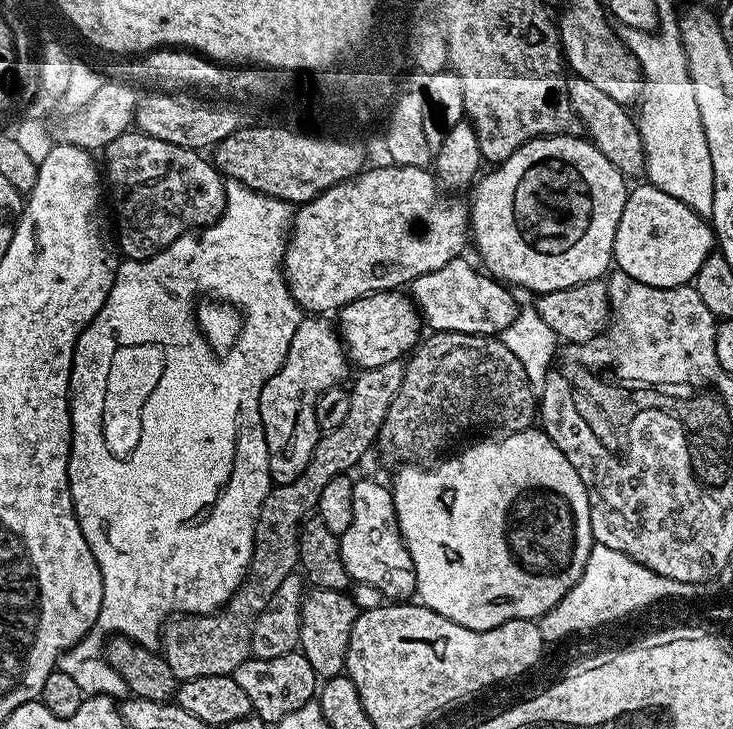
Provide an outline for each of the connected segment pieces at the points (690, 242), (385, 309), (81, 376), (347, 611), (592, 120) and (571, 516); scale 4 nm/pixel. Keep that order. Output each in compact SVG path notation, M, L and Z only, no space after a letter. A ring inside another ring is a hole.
M647 182L640 183L629 191L626 206L622 206L622 218L618 218L612 247L615 267L646 286L691 285L702 262L713 255L712 225L678 198L670 198L666 190L658 190L658 186Z
M400 290L372 292L339 309L338 331L344 341L349 361L357 369L386 366L386 362L404 360L422 339L420 312L412 303L411 295Z
M228 182L228 183L225 183L225 185L224 185L224 193L225 193L225 194L226 194L226 202L225 202L225 203L224 203L224 212L223 212L223 213L222 213L222 214L221 214L221 215L220 215L220 217L219 217L219 218L218 218L218 219L217 219L217 220L215 220L215 222L213 222L213 224L209 224L209 225L208 225L208 227L207 227L207 228L202 228L202 229L199 229L199 230L193 230L193 231L191 231L191 232L188 232L188 233L186 233L186 235L184 235L184 236L180 236L180 237L178 237L178 238L177 238L177 239L176 239L176 240L175 240L175 241L174 241L174 242L170 242L170 246L166 246L166 247L165 247L165 248L163 248L163 249L162 249L162 251L161 251L161 252L159 252L159 253L158 253L158 254L154 254L154 255L153 255L153 256L151 256L151 257L150 257L150 258L146 258L146 259L145 259L145 260L129 260L129 259L127 259L127 258L124 258L124 259L121 259L121 262L120 262L120 268L119 268L119 270L117 270L117 271L116 271L116 277L115 277L115 278L114 278L114 286L113 286L113 287L112 287L112 289L111 289L111 290L110 290L110 294L109 294L109 295L108 295L108 297L107 297L107 298L106 298L106 302L105 302L105 303L104 303L104 305L103 305L103 306L102 306L102 310L98 310L98 314L97 314L97 315L96 315L96 317L95 317L95 318L93 318L93 319L92 319L92 321L90 321L90 322L89 322L89 324L88 324L88 325L87 325L87 326L86 326L86 330L82 330L82 334L81 334L81 335L80 335L80 337L79 337L79 338L78 338L78 342L77 342L77 343L76 343L76 345L75 345L75 346L74 346L74 358L73 358L73 359L72 359L72 373L71 373L71 374L70 374L70 386L69 386L69 387L68 387L68 405L69 405L69 406L70 406L70 410L71 410L71 411L72 411L72 434L73 434L73 437L75 437L75 439L76 439L76 440L77 440L77 441L79 441L79 442L76 442L76 443L73 443L73 446L72 446L72 449L71 449L71 450L70 450L70 458L69 458L69 459L68 459L68 485L69 485L69 486L70 486L70 494L71 494L71 495L72 495L72 505L73 505L73 506L74 506L74 507L76 507L76 521L77 521L77 522L78 522L78 526L79 526L79 527L80 527L80 529L81 529L81 530L82 530L82 534L83 534L83 535L84 535L84 537L85 537L85 538L86 538L86 542L87 542L87 543L88 543L88 545L89 545L89 546L90 546L90 550L91 550L91 551L92 551L92 553L93 553L93 554L94 554L94 558L95 558L95 559L96 559L96 561L97 561L97 562L98 562L98 570L99 570L99 571L100 571L100 573L101 573L101 574L102 574L102 586L103 586L103 587L104 587L104 593L103 593L103 594L102 594L102 610L101 610L101 611L100 611L100 613L99 613L99 614L98 614L98 618L97 618L97 619L96 619L96 620L95 620L95 624L94 624L94 626L93 626L93 627L92 627L92 628L91 628L91 629L90 629L90 630L89 630L89 631L88 631L88 633L87 633L87 635L85 635L85 636L84 636L84 638L83 638L83 640L80 640L80 641L79 641L79 643L78 643L78 644L76 644L76 645L75 645L75 647L73 647L73 648L71 648L71 649L69 649L69 650L68 650L68 651L67 651L67 652L64 652L64 653L63 653L63 655L61 655L61 656L60 656L60 657L59 657L59 659L58 659L58 660L57 660L57 671L60 671L60 672L62 672L62 673L64 673L64 674L69 674L69 676L70 676L70 678L74 678L74 682L78 682L78 686L79 686L79 687L80 687L80 689L82 689L82 691L84 691L84 695L85 695L85 697L89 697L89 696L111 696L111 697L113 697L113 698L124 698L124 697L127 697L127 696L128 696L128 695L129 695L129 691L128 691L128 687L127 687L127 686L126 686L126 682L125 682L125 681L124 681L124 679L123 679L123 678L121 678L121 676L119 676L119 675L118 675L118 674L117 674L117 672L115 672L115 670L113 670L113 668L112 668L112 667L110 667L110 666L109 666L109 664L108 664L108 661L107 661L107 659L105 659L105 657L104 657L104 656L103 656L103 655L102 655L102 653L103 653L103 650L104 650L104 649L105 649L105 646L106 646L106 636L125 636L125 637L126 637L126 638L127 638L127 639L128 639L128 640L133 640L133 642L135 642L135 643L136 643L136 644L140 644L140 645L141 645L141 647L143 647L143 648L151 648L151 649L155 649L155 648L156 648L156 647L157 647L157 644L158 644L158 641L159 641L159 640L160 640L160 639L161 639L161 636L162 636L162 632L161 632L161 629L163 629L163 627L164 627L164 625L165 625L165 624L167 624L167 623L168 623L168 621L169 621L169 620L171 620L171 619L173 619L173 618L175 618L175 617L177 617L177 616L179 616L179 615L181 615L181 614L187 614L187 615L189 615L189 616L208 616L208 615L209 615L209 614L210 614L210 613L212 613L212 612L219 612L219 611L220 611L220 609L221 609L221 608L223 608L223 607L224 607L224 605L225 605L225 604L227 604L227 603L228 603L228 599L230 599L230 597L231 597L231 596L234 596L234 595L235 595L235 594L236 594L236 591L237 591L237 590L238 590L238 589L239 589L239 588L240 588L240 584L241 584L241 582L243 582L243 580L244 580L244 578L245 578L245 576L247 576L247 575L248 575L248 567L249 567L249 566L250 566L250 562L251 562L251 561L252 561L252 551L253 551L253 550L254 550L254 530L255 530L255 529L256 529L256 519L257 519L257 518L258 518L258 514L259 514L259 513L260 513L260 507L261 507L261 506L262 506L262 505L263 505L263 504L264 504L264 503L265 503L265 502L266 502L266 498L267 498L267 497L268 497L268 495L269 495L269 494L271 494L271 492L272 492L272 489L273 489L273 487L274 487L274 485L273 485L273 483L272 483L272 475L271 475L271 474L270 474L270 454L269 454L269 453L268 453L268 451L267 451L267 450L266 450L266 434L265 434L265 433L264 433L264 431L263 431L263 430L262 430L262 414L261 414L261 413L260 413L260 395L261 395L261 394L262 394L262 386L266 386L266 382L270 382L270 378L274 378L274 374L275 374L275 373L276 373L276 371L278 371L278 370L279 370L279 369L280 369L280 367L281 367L281 366L282 366L282 362L283 362L283 361L284 361L284 359L285 359L285 358L286 358L286 350L290 350L290 338L294 338L294 330L298 330L298 326L299 326L299 325L300 325L300 322L301 322L301 319L302 319L302 309L301 309L301 307L300 307L300 305L299 305L299 304L297 304L297 303L296 303L296 300L295 300L295 298L293 298L293 296L292 296L292 295L291 295L291 294L290 294L290 290L289 290L289 289L288 289L288 284L287 284L287 283L286 283L286 282L285 282L285 280L284 280L284 269L283 269L283 267L284 267L284 247L286 247L286 246L287 246L287 245L288 245L288 238L289 238L289 235L290 235L290 229L291 229L291 226L292 226L292 217L293 217L293 215L294 215L294 208L293 208L293 205L291 205L291 204L287 204L287 202L285 202L285 200L279 200L279 199L278 199L278 198L274 198L274 197L273 197L273 196L267 196L267 195L266 195L266 194L262 194L262 193L261 193L261 192L255 192L255 191L254 191L254 190L250 190L250 189L249 189L249 188L247 188L247 187L246 187L246 185L245 185L245 184L237 184L237 183L235 183L235 182ZM199 291L200 291L200 292L209 292L209 294L210 294L210 295L212 295L212 296L217 296L217 298L218 298L218 299L220 299L220 300L225 300L225 302L226 302L226 303L228 303L228 304L233 304L233 306L234 306L234 307L236 307L236 308L240 308L240 312L241 312L241 314L242 314L242 315L244 315L244 325L242 325L242 326L241 326L241 328L240 328L240 318L239 318L239 316L238 316L238 314L237 314L237 312L236 312L236 311L235 311L235 310L234 310L234 309L233 309L233 308L232 308L232 307L231 307L231 306L230 306L230 305L228 305L228 304L224 304L224 303L222 303L222 302L204 302L204 303L202 303L202 304L201 304L201 305L200 305L200 306L199 306L199 308L198 308L198 322L197 322L197 320L196 320L196 318L195 318L195 316L194 316L194 315L193 315L193 314L194 314L194 308L193 308L193 306L192 306L192 300L191 300L191 297L192 297L192 298L194 298L194 297L196 297L196 296L197 296L197 294L198 294L198 292L199 292ZM114 352L144 352L144 358L138 358L138 364L158 364L158 372L144 372L144 376L142 376L142 370L140 370L140 376L138 376L138 388L140 388L140 394L146 394L146 392L148 392L148 396L150 396L150 392L154 392L154 388L158 388L158 384L160 384L160 382L164 382L164 370L162 370L162 360L164 360L164 358L166 358L166 352L168 352L168 362L170 362L170 370L168 370L168 382L170 382L170 388L174 388L174 392L172 392L172 396L174 396L174 400L170 400L170 412L166 412L166 428L164 428L164 430L160 430L160 436L158 436L158 440L160 440L160 442L156 442L156 452L154 452L154 444L152 444L152 442L146 442L146 448L144 448L144 450L146 450L146 452L148 452L148 450L150 450L150 452L148 452L148 454L146 454L146 456L142 456L142 462L140 462L140 460L138 460L138 458L136 458L136 456L132 456L132 455L131 455L131 454L129 454L129 453L128 453L128 454L127 454L127 456L126 456L126 458L125 458L125 459L124 459L124 462L120 462L120 460L114 460L114 458L112 458L112 456L110 456L110 454L108 454L108 452L106 452L106 438L98 438L98 424L92 424L92 422L94 422L94 420L96 420L96 422L98 422L98 418L96 418L96 416L98 416L98 382L104 382L104 376L106 376L106 372L108 372L108 368L110 368L110 362L112 362L112 356L114 356ZM146 352L152 352L152 354L154 354L154 356L158 356L158 362L156 362L156 360L154 360L154 358L152 358L152 362L150 362L150 360L148 360L148 358L146 358ZM230 363L232 363L232 364L237 364L237 366L238 366L238 367L240 367L240 372L241 372L241 374L242 374L242 375L244 375L244 377L242 377L242 378L241 378L241 380L240 380L240 386L237 386L237 382L238 382L238 380L237 380L237 378L236 378L236 376L235 376L235 374L234 374L234 373L233 373L233 372L232 372L232 371L230 371L230 370L228 370L228 368L229 368L229 366L230 366Z
M312 588L305 595L300 607L300 643L299 651L304 653L306 662L310 662L317 677L339 676L344 672L346 650L350 646L350 630L358 615L358 607L348 597L347 591Z
M573 75L567 81L568 97L572 103L572 111L576 114L576 119L586 131L587 139L602 154L606 154L606 158L610 158L610 162L614 162L614 166L626 178L632 176L643 177L644 171L644 147L642 146L642 138L640 131L636 128L636 121L630 115L629 109L625 105L614 102L614 98L602 94L602 90L598 90L591 82L586 82L586 78Z
M535 427L524 432L510 432L499 437L501 440L480 440L469 448L461 450L457 456L441 462L437 468L419 468L419 463L412 462L400 466L396 477L390 480L392 501L396 511L396 521L404 539L404 545L410 550L410 558L416 571L416 591L419 603L425 608L442 614L442 618L450 618L450 622L458 622L458 626L466 626L470 630L490 630L494 626L502 626L502 622L511 620L536 620L546 615L582 578L582 570L586 570L586 558L590 558L590 550L594 543L590 526L590 502L588 491L578 478L578 470L570 466L566 454L554 446L552 439L543 430Z

